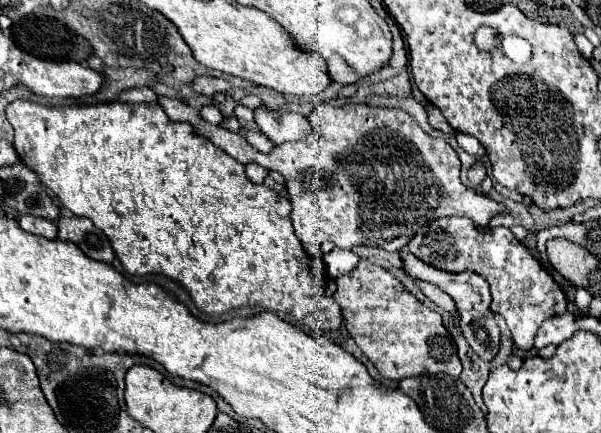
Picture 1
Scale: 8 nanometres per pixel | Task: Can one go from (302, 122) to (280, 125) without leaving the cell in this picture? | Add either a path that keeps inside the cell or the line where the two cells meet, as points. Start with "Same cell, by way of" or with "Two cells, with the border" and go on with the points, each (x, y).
Same cell, by way of (291, 125)

